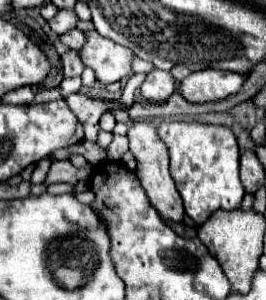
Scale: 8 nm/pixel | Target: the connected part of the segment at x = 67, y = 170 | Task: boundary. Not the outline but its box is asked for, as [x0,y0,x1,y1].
[47,159,91,185]

